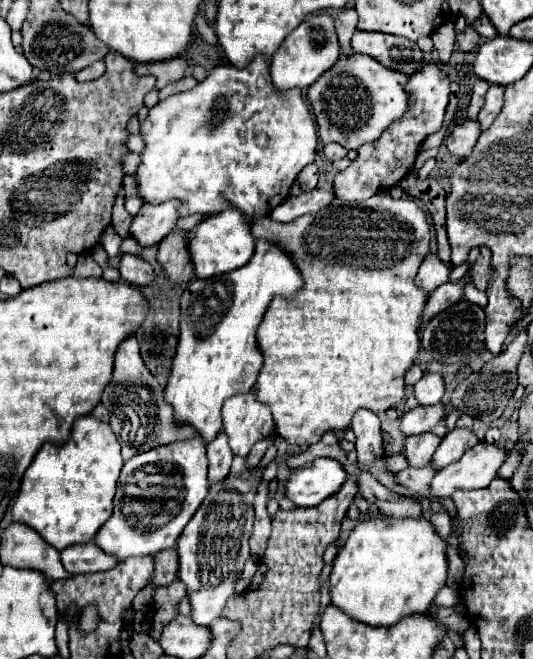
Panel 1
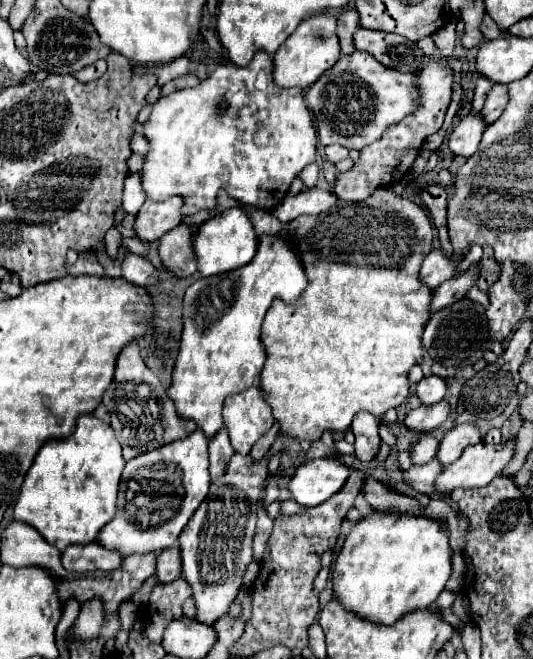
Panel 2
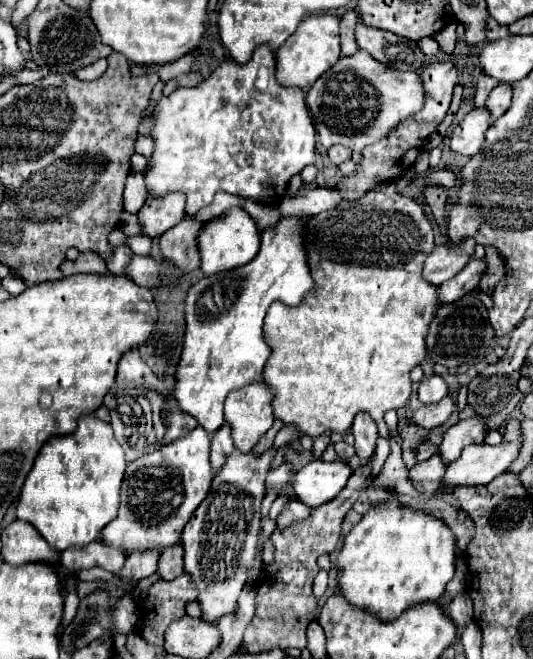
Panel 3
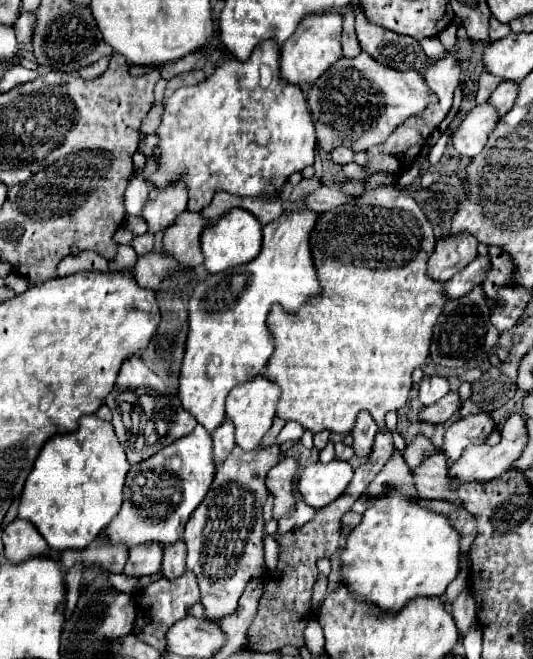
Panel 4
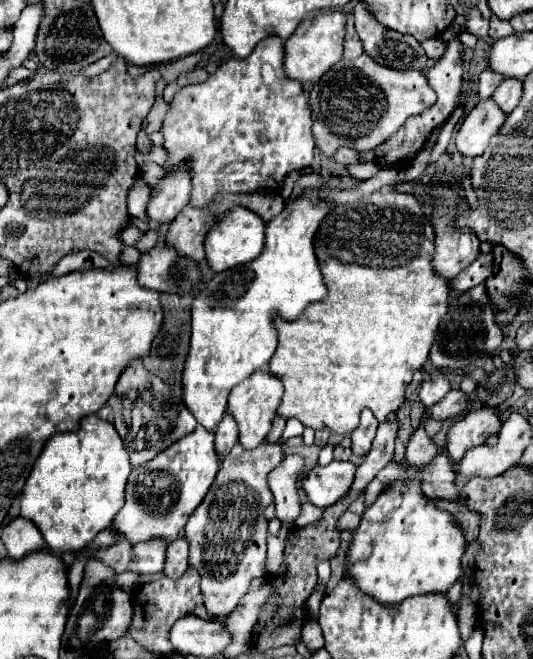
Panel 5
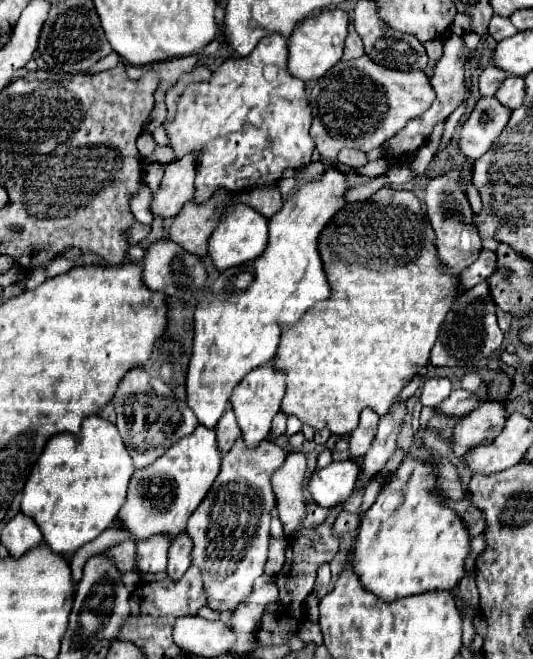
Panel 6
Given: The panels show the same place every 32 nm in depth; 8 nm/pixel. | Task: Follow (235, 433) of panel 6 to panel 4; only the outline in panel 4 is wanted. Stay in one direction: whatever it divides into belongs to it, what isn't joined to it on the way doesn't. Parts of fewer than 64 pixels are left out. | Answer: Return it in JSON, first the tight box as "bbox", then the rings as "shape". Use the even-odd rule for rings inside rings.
{"bbox":[212,418,236,466],"shape":[[[226,418],[224,424],[220,424],[220,428],[212,432],[212,438],[214,438],[214,462],[220,466],[226,460],[226,456],[230,454],[230,450],[236,446],[232,422]]]}

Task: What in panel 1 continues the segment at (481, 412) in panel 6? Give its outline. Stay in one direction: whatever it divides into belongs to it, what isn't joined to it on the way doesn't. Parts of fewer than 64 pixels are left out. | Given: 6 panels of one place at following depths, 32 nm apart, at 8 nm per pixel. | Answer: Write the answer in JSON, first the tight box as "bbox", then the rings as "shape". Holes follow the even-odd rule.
{"bbox":[432,428,478,468],"shape":[[[454,428],[442,438],[438,450],[432,456],[432,464],[436,468],[444,468],[444,466],[452,464],[454,460],[458,460],[464,454],[464,450],[468,450],[476,444],[478,444],[478,438],[472,428]]]}

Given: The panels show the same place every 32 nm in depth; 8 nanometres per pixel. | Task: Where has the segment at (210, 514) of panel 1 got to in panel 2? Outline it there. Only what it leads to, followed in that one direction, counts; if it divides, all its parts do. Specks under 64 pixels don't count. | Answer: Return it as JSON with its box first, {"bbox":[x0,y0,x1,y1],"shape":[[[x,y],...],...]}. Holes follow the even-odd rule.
{"bbox":[180,452,266,624],"shape":[[[234,452],[228,468],[210,484],[204,504],[200,504],[180,534],[182,576],[194,590],[194,602],[198,608],[196,620],[204,624],[214,624],[220,616],[228,614],[228,608],[242,588],[246,566],[254,560],[252,542],[258,520],[258,498],[262,494],[266,476],[266,456],[256,462],[250,456],[240,456]]]}

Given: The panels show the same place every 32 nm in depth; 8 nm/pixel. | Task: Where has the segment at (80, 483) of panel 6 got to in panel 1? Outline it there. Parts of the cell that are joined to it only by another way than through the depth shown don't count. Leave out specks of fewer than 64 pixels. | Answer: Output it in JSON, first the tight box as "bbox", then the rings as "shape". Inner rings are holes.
{"bbox":[12,414,122,550],"shape":[[[92,414],[80,416],[74,422],[68,442],[62,446],[44,444],[34,456],[12,506],[12,520],[34,528],[56,550],[94,540],[96,532],[112,516],[122,466],[120,444],[112,428]]]}

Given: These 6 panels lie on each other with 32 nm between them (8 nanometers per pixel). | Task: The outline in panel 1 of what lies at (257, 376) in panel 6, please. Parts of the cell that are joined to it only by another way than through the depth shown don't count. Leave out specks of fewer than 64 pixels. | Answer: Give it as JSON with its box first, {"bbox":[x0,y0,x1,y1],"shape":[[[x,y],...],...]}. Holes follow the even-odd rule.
{"bbox":[222,390,274,456],"shape":[[[256,390],[228,398],[222,408],[222,420],[228,444],[238,456],[248,456],[254,442],[266,438],[274,430],[272,412],[268,406],[260,404]]]}

